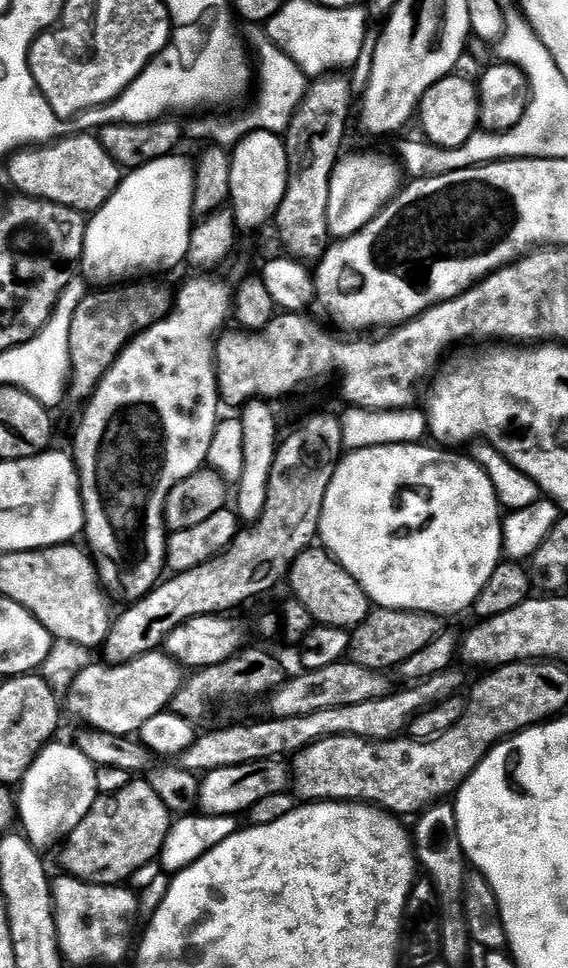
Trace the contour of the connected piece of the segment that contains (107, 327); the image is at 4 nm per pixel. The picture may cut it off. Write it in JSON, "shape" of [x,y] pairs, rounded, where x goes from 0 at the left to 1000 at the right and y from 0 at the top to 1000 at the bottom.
{"shape":[[[261,291],[255,298],[232,295],[213,306],[197,306],[162,319],[143,321],[127,339],[127,383],[118,408],[143,415],[160,413],[171,399],[218,364],[218,358],[246,344],[287,331],[303,321],[306,306],[301,301]]]}

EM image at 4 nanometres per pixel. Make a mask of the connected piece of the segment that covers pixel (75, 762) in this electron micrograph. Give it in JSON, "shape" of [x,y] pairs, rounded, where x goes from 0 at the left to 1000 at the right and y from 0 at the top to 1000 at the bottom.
{"shape":[[[93,767],[76,774],[32,814],[32,847],[42,850],[40,863],[65,878],[104,873],[173,831],[171,790],[150,779],[146,772],[106,768]]]}

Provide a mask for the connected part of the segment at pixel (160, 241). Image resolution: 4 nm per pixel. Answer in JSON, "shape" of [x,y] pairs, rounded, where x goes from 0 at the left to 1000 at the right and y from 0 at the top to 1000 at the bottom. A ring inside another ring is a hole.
{"shape":[[[317,159],[268,165],[227,177],[211,189],[211,195],[194,209],[165,223],[165,255],[158,265],[158,281],[176,293],[211,293],[217,289],[239,291],[245,285],[268,287],[273,281],[310,277],[338,260],[343,201],[317,202],[333,197],[324,182],[336,183],[342,169],[322,165]],[[239,202],[268,202],[275,211],[232,211]]]}

